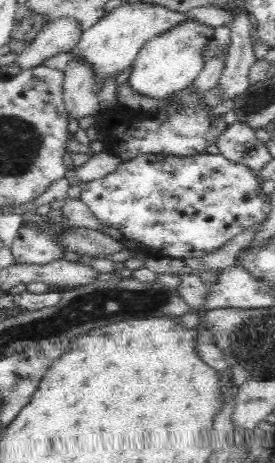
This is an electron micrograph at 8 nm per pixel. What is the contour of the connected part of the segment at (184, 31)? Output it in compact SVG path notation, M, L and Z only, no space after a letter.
M184 16L184 20L176 24L175 28L153 36L144 48L141 48L132 64L134 72L129 73L130 86L142 96L170 100L168 102L170 106L172 96L180 96L180 92L184 92L188 86L194 86L194 80L202 72L206 60L203 58L203 50L213 42L214 31L213 26Z

